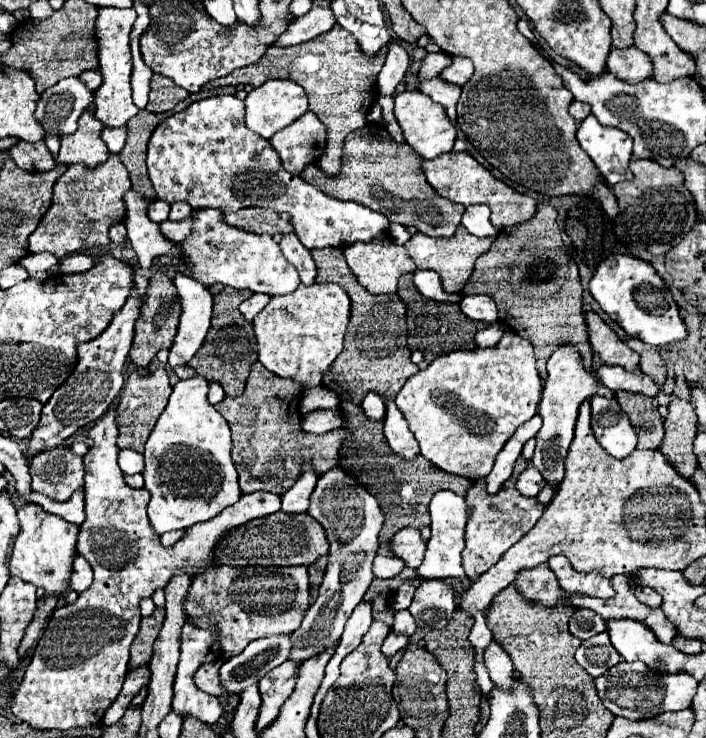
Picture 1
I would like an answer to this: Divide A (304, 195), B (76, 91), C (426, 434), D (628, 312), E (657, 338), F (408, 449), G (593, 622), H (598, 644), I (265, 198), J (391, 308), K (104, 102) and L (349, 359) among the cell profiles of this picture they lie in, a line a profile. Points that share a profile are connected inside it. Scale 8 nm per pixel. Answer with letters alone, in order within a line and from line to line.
A I
B
C
D E
F
G
H
J L
K

